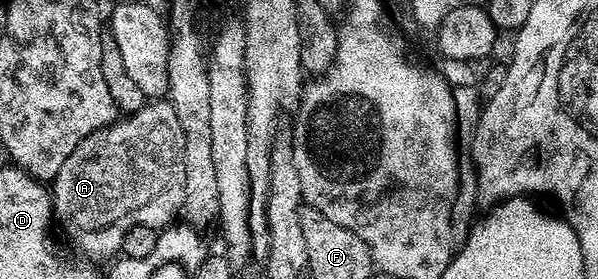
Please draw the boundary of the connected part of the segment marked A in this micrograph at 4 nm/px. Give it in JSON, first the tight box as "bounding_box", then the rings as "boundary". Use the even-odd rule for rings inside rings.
{"bounding_box":[51,101,184,260],"boundary":[[[149,101],[128,117],[118,118],[108,127],[91,133],[79,145],[75,153],[63,161],[57,176],[51,180],[51,206],[55,223],[73,238],[73,243],[90,260],[112,260],[118,254],[116,242],[97,243],[97,231],[110,227],[116,233],[123,233],[135,225],[147,225],[164,229],[174,222],[184,205],[184,137],[183,128],[175,109],[168,101]]]}

